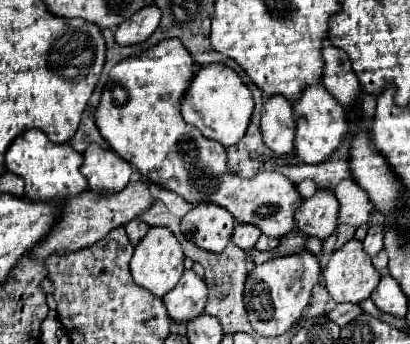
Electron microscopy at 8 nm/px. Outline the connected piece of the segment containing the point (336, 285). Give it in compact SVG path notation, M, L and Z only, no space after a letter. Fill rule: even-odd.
M353 238L333 252L323 270L323 278L335 302L359 304L371 296L381 274L371 264L371 256L363 250L363 242Z

